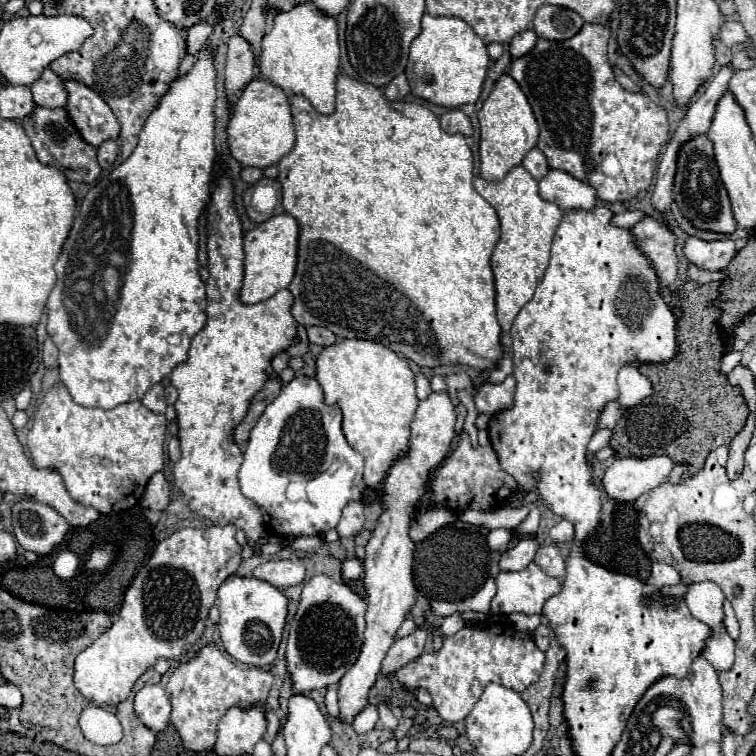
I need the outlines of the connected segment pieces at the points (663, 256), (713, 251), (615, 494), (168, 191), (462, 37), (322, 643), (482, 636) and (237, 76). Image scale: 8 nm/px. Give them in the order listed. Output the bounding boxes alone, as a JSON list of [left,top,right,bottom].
[[630,216,678,286],[684,238,736,270],[602,456,674,502],[46,46,216,408],[406,14,488,108],[286,574,366,692],[396,624,546,722],[224,34,254,110]]

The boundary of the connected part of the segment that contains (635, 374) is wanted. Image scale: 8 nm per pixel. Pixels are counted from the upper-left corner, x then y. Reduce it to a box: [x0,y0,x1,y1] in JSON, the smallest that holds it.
[618,364,652,410]

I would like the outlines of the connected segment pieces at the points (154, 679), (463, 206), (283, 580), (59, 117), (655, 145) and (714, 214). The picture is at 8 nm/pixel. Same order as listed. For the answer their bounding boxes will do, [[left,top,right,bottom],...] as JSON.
[[134,668,162,692],[280,74,502,370],[254,558,306,590],[22,106,100,184],[510,24,668,202],[674,136,736,234]]

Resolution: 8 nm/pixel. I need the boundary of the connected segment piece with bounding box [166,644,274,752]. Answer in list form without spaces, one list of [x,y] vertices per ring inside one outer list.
[[[214,644],[204,646],[190,662],[180,664],[166,684],[166,694],[172,702],[172,724],[176,726],[182,744],[188,750],[214,748],[216,724],[232,704],[256,704],[268,698],[274,676],[264,668],[244,666],[224,656]]]

